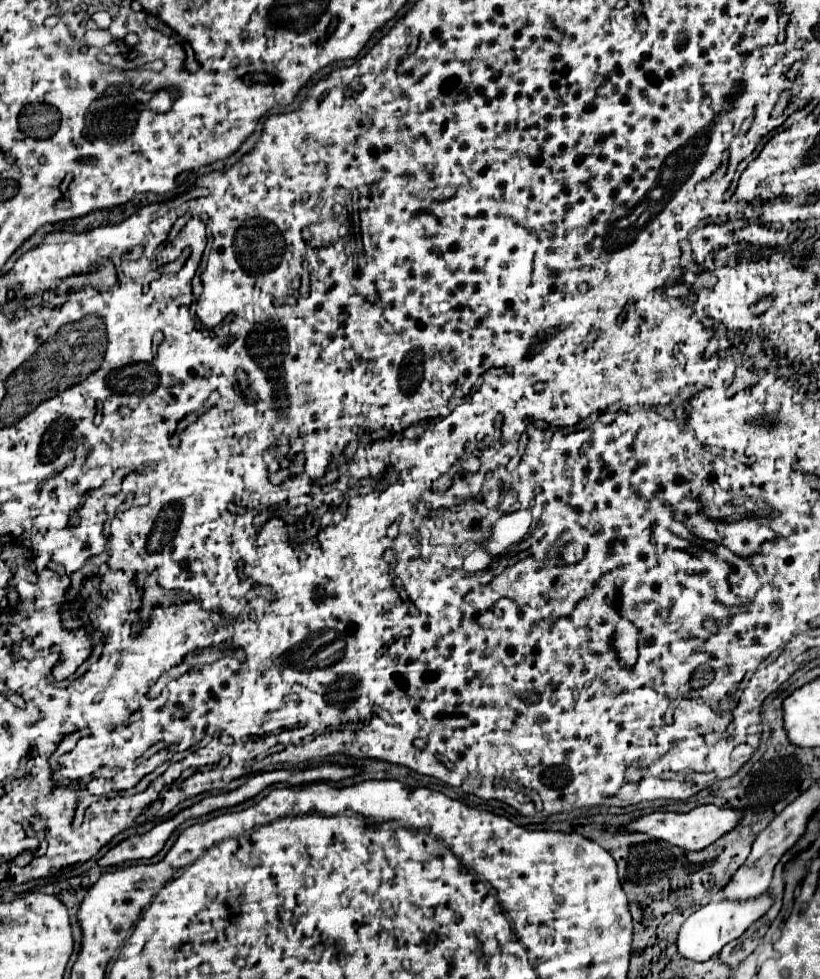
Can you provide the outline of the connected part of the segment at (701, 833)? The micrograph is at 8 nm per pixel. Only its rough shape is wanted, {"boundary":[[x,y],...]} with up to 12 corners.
{"boundary":[[712,804],[644,814],[620,826],[702,850],[740,820]]}

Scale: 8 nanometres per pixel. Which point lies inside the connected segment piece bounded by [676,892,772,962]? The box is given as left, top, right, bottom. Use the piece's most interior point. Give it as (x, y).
(703, 934)

